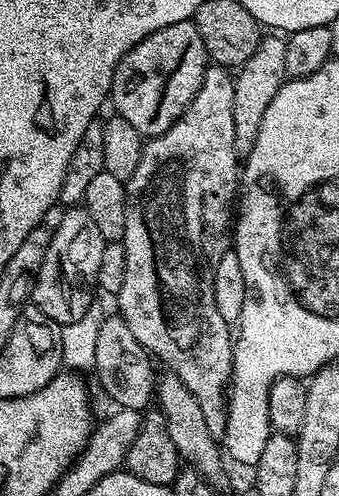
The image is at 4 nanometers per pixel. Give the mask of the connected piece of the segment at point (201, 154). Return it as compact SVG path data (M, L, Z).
M216 64L210 65L203 76L203 84L199 84L199 92L195 92L195 100L187 104L183 116L167 128L157 138L148 139L145 142L145 150L139 160L139 168L135 168L135 176L131 176L125 188L125 207L127 208L127 228L125 229L124 243L127 252L127 273L123 279L123 288L115 295L119 315L127 322L127 327L131 328L132 335L139 344L149 352L158 363L166 362L168 369L183 384L187 384L187 392L199 400L199 408L203 411L203 420L207 420L207 432L218 440L224 439L225 429L227 428L227 412L229 404L227 401L227 387L233 376L233 344L234 335L229 334L230 323L223 316L219 316L219 308L215 308L215 292L213 291L213 273L215 264L219 264L219 259L224 256L226 250L231 246L231 223L235 218L235 199L239 194L239 155L235 148L235 125L232 109L234 107L235 88L234 75L226 67Z

